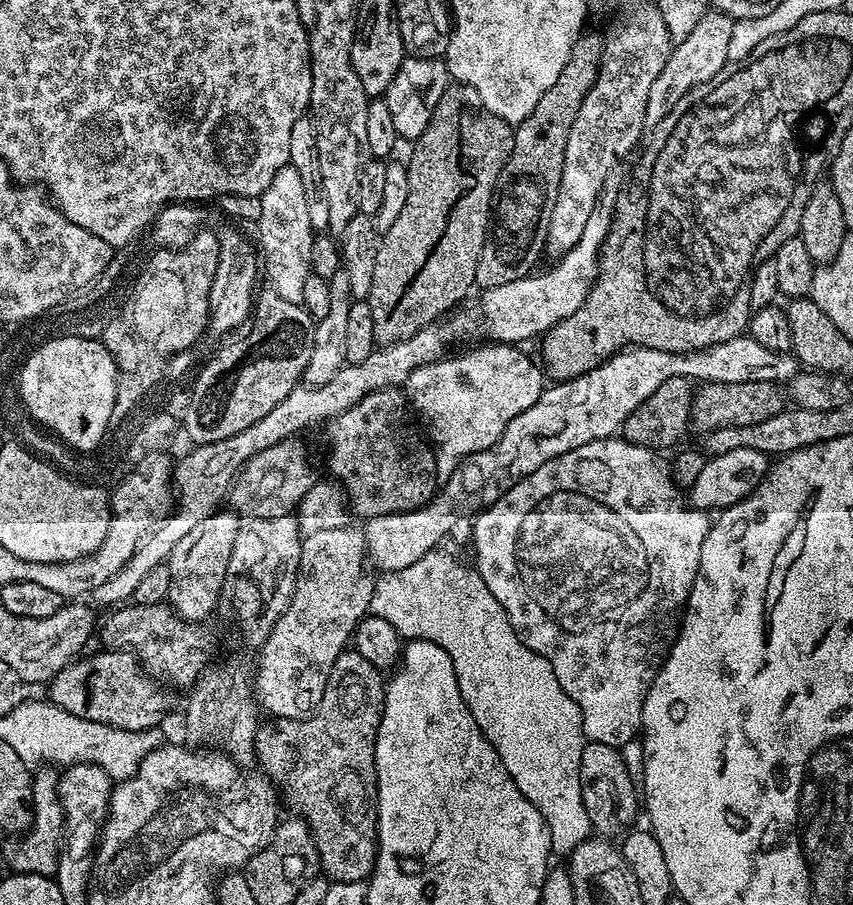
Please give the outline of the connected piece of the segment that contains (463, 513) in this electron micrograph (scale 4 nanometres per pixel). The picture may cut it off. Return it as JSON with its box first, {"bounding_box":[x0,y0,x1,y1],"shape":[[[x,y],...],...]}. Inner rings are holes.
{"bounding_box":[362,334,798,573],"shape":[[[747,334],[736,336],[730,341],[724,341],[718,345],[712,345],[704,351],[668,353],[664,350],[648,349],[639,346],[629,347],[621,350],[615,356],[609,356],[603,364],[598,365],[594,370],[590,370],[581,376],[574,376],[570,380],[562,380],[545,387],[544,393],[530,406],[530,410],[522,410],[510,426],[490,446],[481,452],[470,454],[450,474],[448,480],[443,481],[442,487],[432,497],[431,501],[423,508],[415,508],[409,512],[395,512],[385,516],[374,516],[367,521],[368,525],[363,525],[362,531],[364,540],[368,544],[368,558],[373,565],[380,567],[381,573],[397,572],[412,563],[418,562],[422,554],[431,552],[433,548],[441,543],[440,539],[455,526],[459,520],[475,517],[484,511],[485,508],[502,498],[506,490],[510,490],[518,482],[522,482],[524,476],[534,474],[538,466],[574,450],[578,446],[586,446],[595,440],[607,440],[615,437],[623,429],[626,418],[662,386],[669,378],[684,376],[693,382],[703,382],[704,384],[717,384],[718,382],[790,382],[796,377],[798,371],[798,361],[791,352],[775,352],[766,350],[759,342],[754,342],[754,338]]]}

